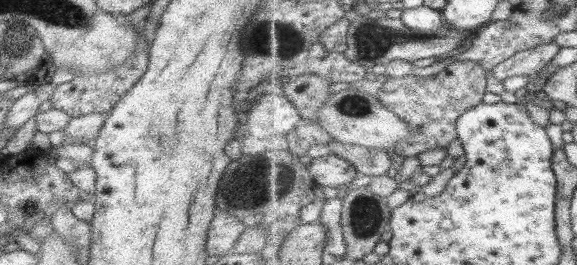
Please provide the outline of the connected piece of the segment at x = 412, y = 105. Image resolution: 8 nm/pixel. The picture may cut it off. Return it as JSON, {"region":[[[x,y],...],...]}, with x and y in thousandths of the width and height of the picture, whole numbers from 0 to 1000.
{"region":[[[813,226],[782,234],[759,283],[744,294],[711,279],[690,298],[672,291],[657,340],[655,374],[678,419],[712,472],[714,513],[685,558],[693,592],[726,592],[749,562],[773,566],[792,528],[792,464],[815,408],[830,400],[844,355],[841,260]]]}

